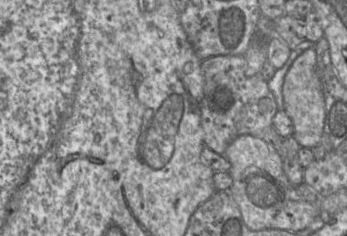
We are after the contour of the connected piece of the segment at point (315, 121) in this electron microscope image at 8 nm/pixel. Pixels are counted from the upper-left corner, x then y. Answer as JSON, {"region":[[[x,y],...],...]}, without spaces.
{"region":[[[314,47],[304,50],[288,69],[282,87],[284,110],[294,126],[293,137],[302,147],[313,148],[321,142],[325,121],[325,99],[317,70]]]}

